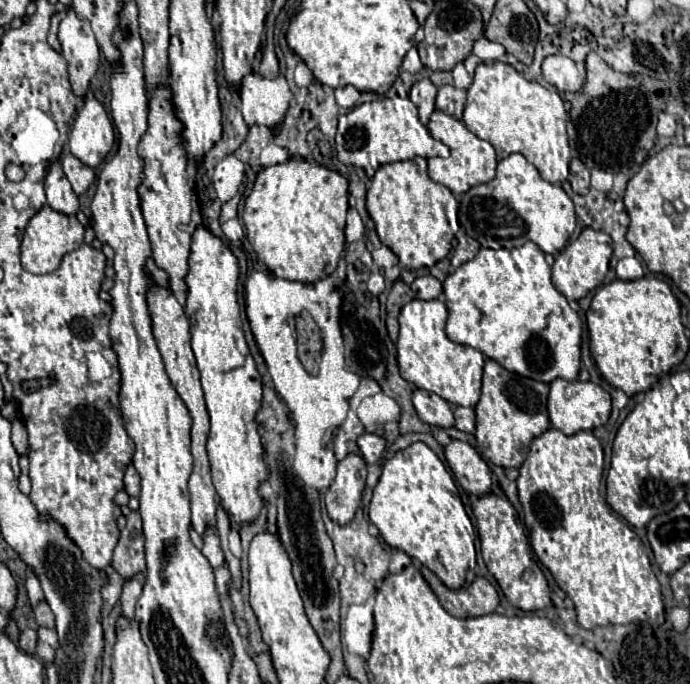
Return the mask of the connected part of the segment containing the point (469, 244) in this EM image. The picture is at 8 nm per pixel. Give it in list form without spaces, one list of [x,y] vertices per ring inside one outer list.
[[[471,237],[459,239],[459,241],[457,241],[457,247],[455,247],[455,251],[453,251],[453,257],[451,257],[451,265],[457,269],[457,267],[463,265],[465,261],[473,259],[479,249],[481,249],[481,245],[479,245],[475,239],[471,239]]]

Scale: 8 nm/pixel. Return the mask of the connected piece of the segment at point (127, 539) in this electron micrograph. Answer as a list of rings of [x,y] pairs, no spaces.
[[[131,511],[127,517],[127,525],[121,531],[119,543],[115,547],[115,555],[111,565],[125,577],[131,579],[135,573],[145,569],[145,553],[143,553],[143,527],[137,511]]]

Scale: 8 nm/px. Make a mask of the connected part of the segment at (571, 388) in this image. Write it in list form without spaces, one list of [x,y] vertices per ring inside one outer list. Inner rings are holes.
[[[555,379],[549,389],[549,399],[547,399],[547,411],[549,411],[549,421],[555,429],[563,431],[565,435],[573,435],[577,431],[585,429],[597,429],[607,423],[609,413],[611,413],[611,397],[605,389],[599,385],[587,381],[565,381],[565,379]]]

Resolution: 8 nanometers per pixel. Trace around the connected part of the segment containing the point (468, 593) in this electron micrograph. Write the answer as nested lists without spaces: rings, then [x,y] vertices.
[[[421,567],[421,573],[425,581],[429,583],[429,587],[433,589],[433,593],[437,595],[443,609],[453,617],[461,619],[461,617],[487,615],[487,613],[493,613],[499,605],[499,595],[495,587],[483,577],[477,577],[473,583],[453,591],[453,589],[447,589],[439,581],[439,577],[431,573],[427,567]]]

